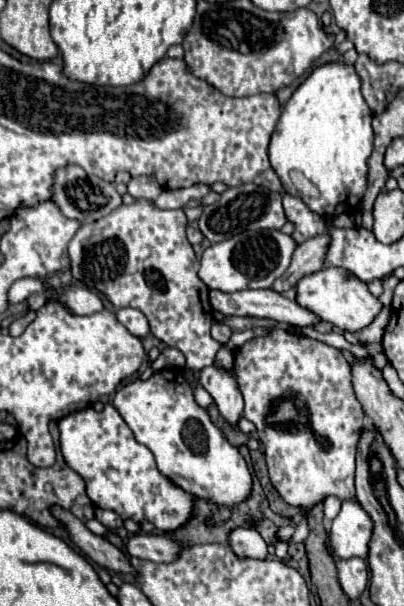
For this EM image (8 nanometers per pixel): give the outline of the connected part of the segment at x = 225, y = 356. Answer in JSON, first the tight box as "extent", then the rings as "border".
{"extent":[214,347,234,370],"border":[[[222,347],[216,354],[214,364],[219,368],[224,368],[224,370],[232,370],[234,366],[234,352]]]}

